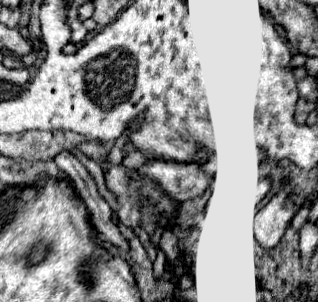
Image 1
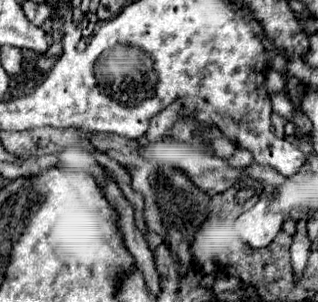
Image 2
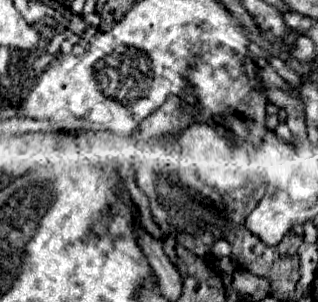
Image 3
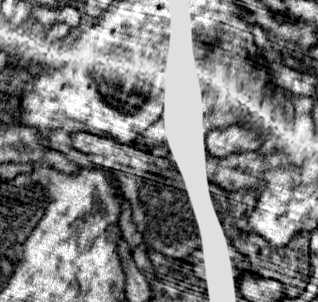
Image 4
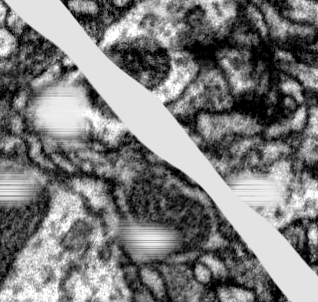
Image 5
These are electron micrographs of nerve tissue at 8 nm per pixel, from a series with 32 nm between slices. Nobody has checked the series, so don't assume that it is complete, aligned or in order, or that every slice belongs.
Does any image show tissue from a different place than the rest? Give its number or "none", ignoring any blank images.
none

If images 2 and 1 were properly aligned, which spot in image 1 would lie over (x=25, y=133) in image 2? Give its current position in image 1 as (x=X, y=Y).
(x=21, y=134)

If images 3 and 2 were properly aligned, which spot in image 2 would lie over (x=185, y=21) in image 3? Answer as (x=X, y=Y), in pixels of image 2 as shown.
(x=195, y=27)

